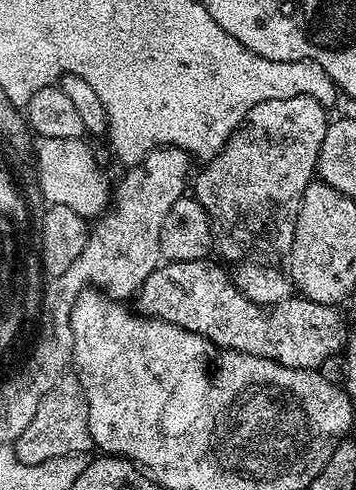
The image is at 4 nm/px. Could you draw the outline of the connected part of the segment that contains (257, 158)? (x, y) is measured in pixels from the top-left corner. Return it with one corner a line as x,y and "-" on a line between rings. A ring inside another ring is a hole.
305,94
298,97
266,97
263,103
251,107
221,152
208,158
206,165
209,166
198,175
197,182
196,177
192,182
192,192
209,216
216,252
221,252
226,262
240,263
256,259
269,263
277,259
273,257
284,258
291,251
303,191
307,191
315,179
319,147
323,147
323,135
327,135
331,120
321,103
318,98

